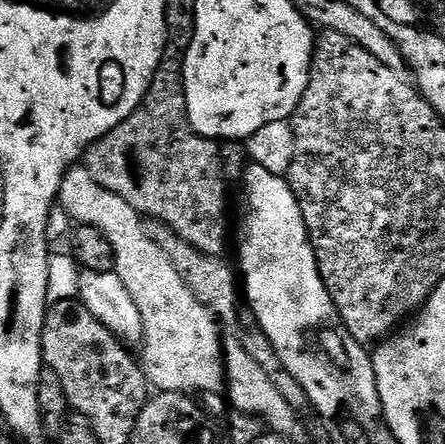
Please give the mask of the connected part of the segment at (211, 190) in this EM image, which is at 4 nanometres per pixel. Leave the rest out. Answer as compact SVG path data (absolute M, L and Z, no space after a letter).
M179 58L161 59L138 110L89 147L82 163L95 183L122 197L133 211L165 223L204 255L225 254L228 194L244 174L246 155L239 142L204 139L188 124Z

